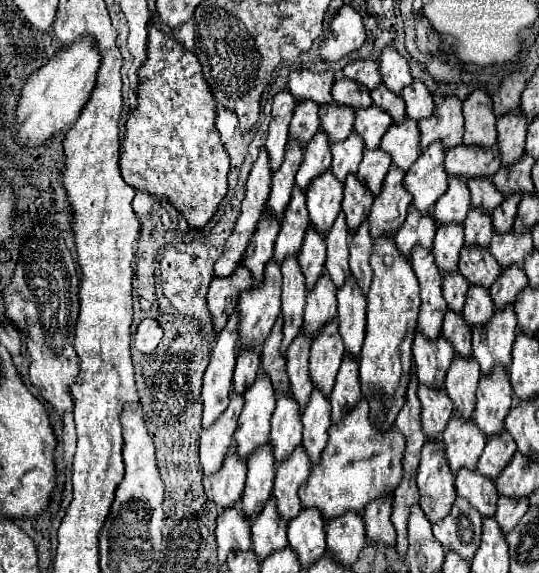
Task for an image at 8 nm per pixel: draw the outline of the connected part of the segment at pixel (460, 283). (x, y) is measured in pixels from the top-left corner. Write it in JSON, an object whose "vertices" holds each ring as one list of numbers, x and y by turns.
{"vertices":[[459,272,443,274,443,298,447,300,449,310,453,310,453,312,463,310,467,290,469,290,469,282,467,282,467,278,463,278,463,274,459,274]]}

